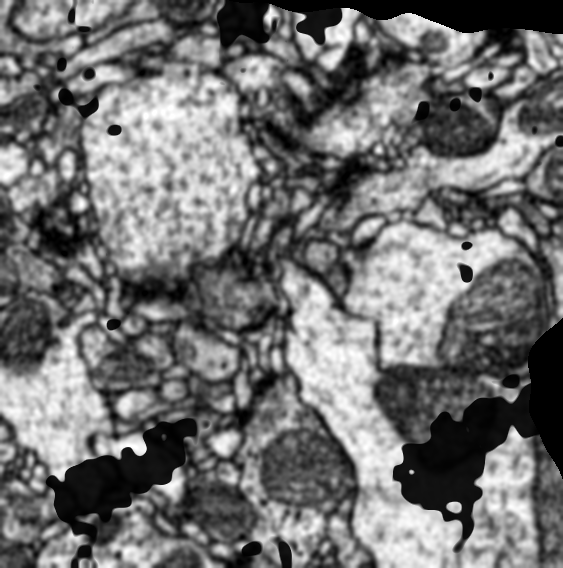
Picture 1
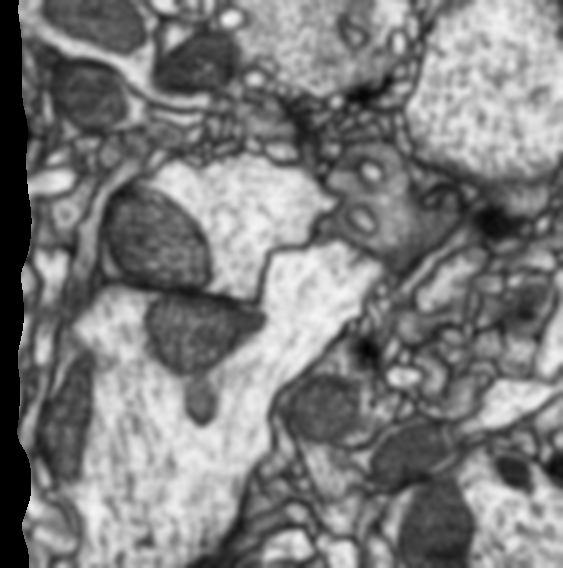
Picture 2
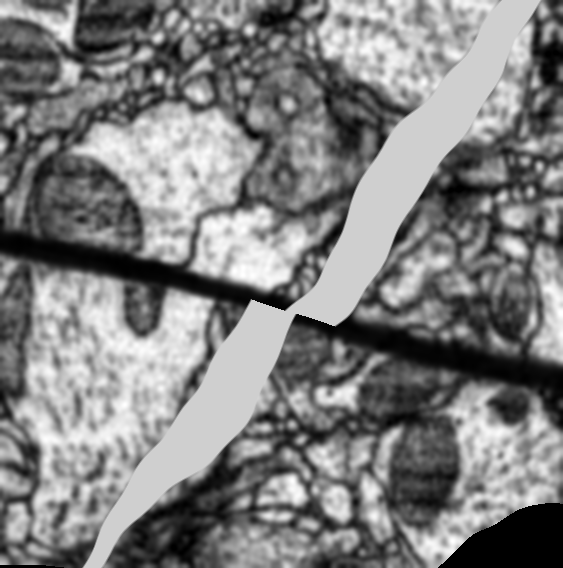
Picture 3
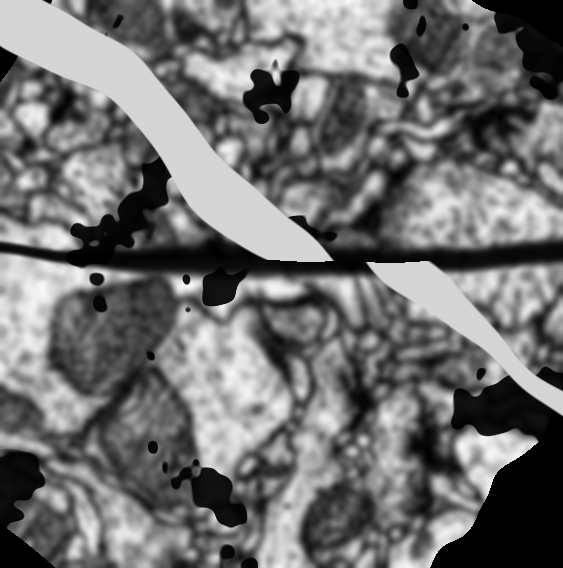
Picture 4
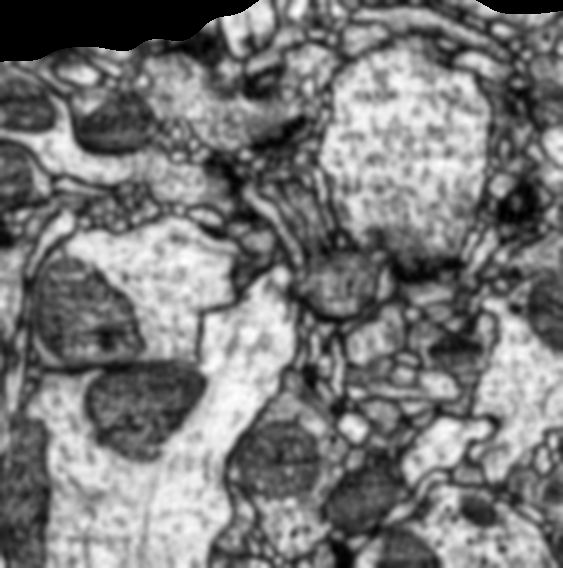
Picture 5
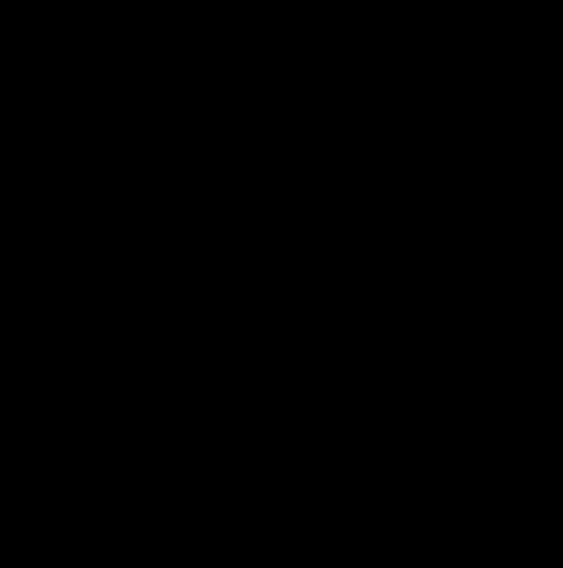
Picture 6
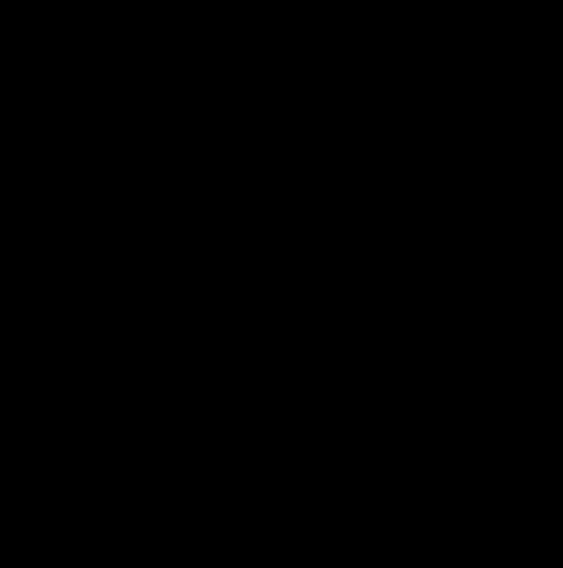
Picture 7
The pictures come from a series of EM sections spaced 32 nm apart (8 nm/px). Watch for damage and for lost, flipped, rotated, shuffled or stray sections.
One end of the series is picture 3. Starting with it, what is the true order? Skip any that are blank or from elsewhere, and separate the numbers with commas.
3, 2, 5, 1, 4

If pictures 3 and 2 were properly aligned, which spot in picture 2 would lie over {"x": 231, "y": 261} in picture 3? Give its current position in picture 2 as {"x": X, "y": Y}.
{"x": 302, "y": 296}

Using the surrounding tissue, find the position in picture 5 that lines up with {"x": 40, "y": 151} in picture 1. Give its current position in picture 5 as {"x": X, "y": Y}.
{"x": 533, "y": 134}

